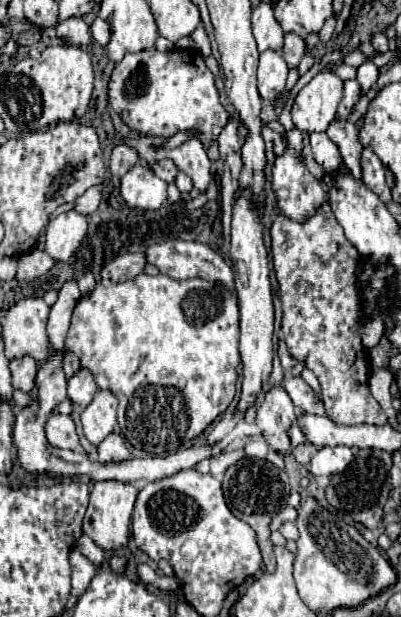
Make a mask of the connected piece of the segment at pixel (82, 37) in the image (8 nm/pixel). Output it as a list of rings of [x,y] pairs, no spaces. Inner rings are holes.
[[[68,18],[56,26],[56,36],[66,44],[86,46],[90,42],[90,28],[82,18]]]

